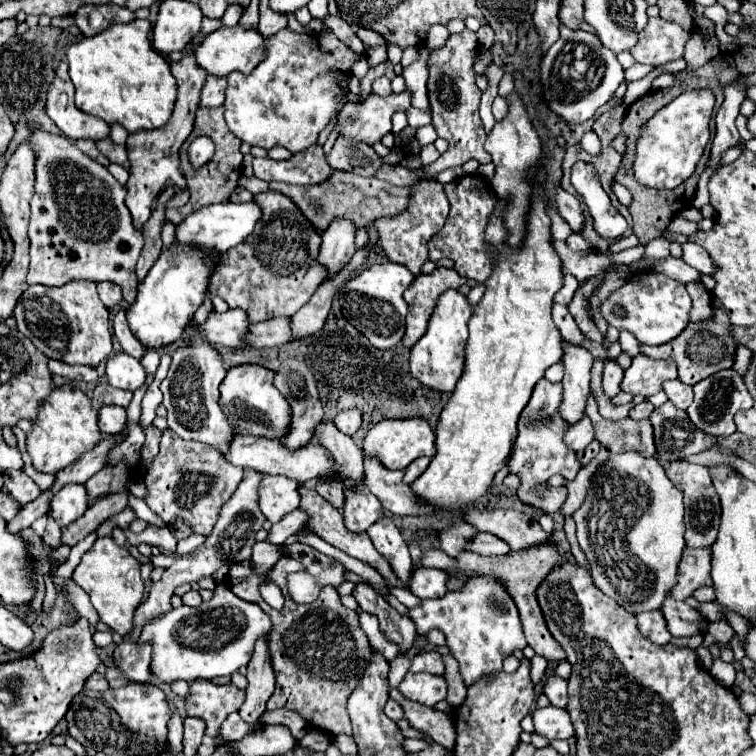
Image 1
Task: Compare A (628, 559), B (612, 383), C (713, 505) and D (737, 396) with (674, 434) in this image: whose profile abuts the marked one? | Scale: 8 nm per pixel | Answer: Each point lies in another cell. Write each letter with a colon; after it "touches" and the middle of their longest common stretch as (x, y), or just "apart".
A: touches (658, 460)
B: apart
C: touches (674, 461)
D: touches (698, 427)

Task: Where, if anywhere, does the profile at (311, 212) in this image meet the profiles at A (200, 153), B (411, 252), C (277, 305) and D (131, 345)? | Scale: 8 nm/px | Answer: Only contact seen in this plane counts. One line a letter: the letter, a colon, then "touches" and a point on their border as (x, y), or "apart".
A: apart
B: touches (398, 212)
C: touches (298, 210)
D: apart

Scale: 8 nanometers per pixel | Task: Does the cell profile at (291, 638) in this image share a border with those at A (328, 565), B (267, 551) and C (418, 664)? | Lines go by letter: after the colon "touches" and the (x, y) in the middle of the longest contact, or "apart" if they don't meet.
A: touches (299, 571)
B: touches (261, 573)
C: apart

